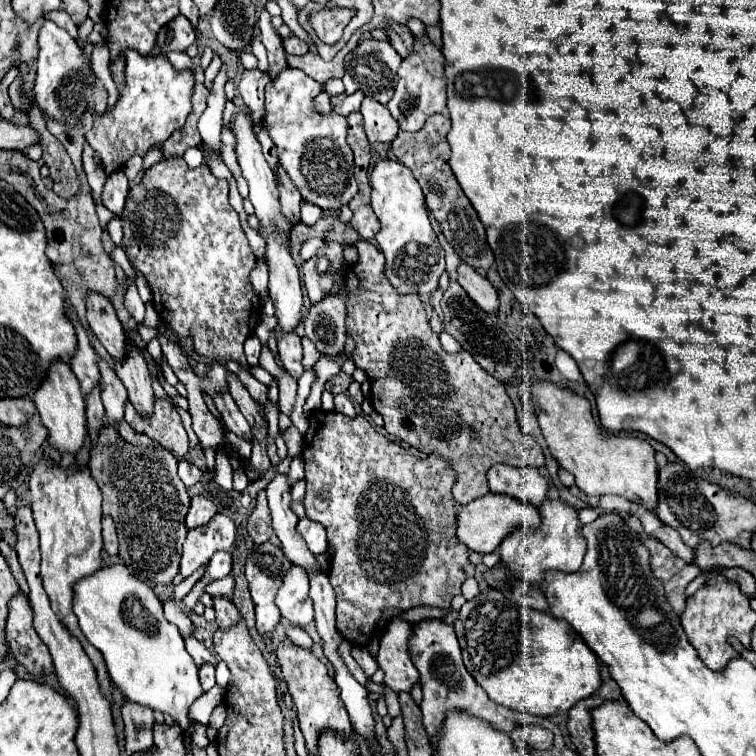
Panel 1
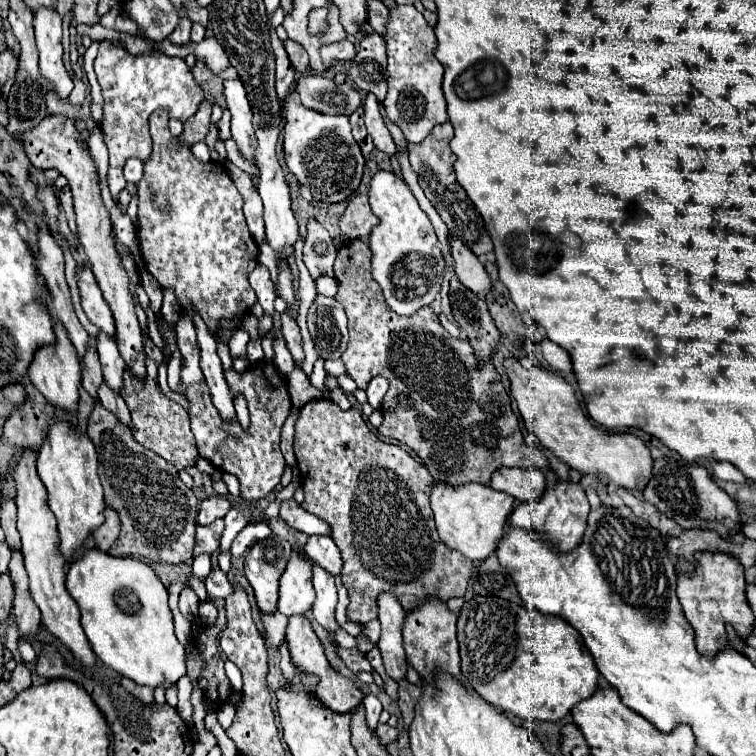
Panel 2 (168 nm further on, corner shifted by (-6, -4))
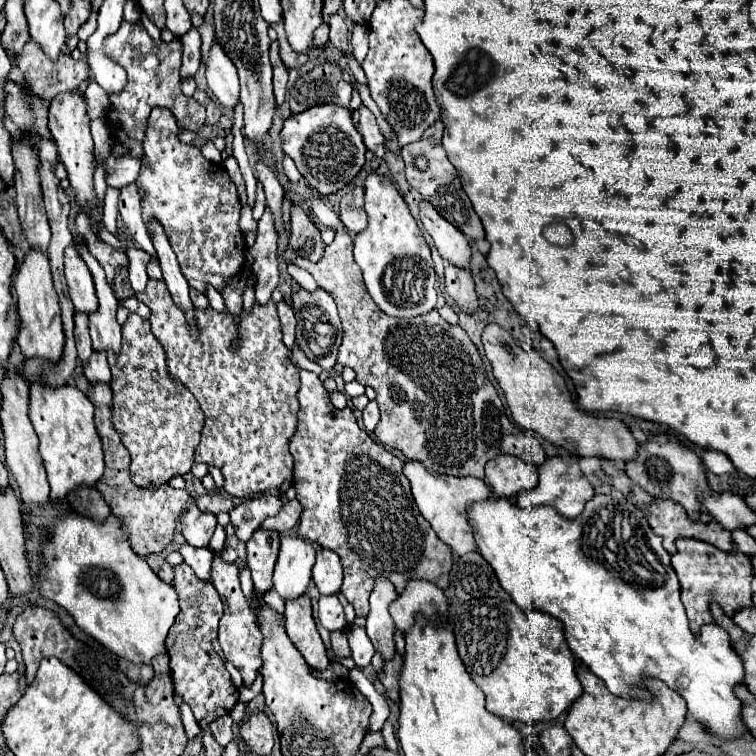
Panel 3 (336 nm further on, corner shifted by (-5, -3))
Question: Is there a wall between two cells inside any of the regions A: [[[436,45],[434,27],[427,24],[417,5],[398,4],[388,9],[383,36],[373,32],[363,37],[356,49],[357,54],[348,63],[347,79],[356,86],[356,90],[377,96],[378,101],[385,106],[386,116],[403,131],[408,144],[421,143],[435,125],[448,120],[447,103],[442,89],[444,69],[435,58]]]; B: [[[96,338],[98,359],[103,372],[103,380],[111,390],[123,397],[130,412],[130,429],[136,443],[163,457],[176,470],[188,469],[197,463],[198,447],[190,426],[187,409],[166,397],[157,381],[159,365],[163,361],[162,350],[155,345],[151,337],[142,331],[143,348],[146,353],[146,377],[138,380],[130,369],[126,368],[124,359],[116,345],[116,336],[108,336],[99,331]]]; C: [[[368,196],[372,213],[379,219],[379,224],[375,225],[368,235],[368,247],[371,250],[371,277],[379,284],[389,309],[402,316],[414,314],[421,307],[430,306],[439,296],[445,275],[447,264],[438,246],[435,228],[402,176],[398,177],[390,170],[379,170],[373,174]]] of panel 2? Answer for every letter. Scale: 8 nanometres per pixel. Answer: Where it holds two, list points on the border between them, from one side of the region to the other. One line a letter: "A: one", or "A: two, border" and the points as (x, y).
A: two, border (382, 36), (386, 60), (384, 68), (386, 93), (382, 102)
B: two, border (125, 367), (122, 372), (123, 384), (120, 393)
C: one

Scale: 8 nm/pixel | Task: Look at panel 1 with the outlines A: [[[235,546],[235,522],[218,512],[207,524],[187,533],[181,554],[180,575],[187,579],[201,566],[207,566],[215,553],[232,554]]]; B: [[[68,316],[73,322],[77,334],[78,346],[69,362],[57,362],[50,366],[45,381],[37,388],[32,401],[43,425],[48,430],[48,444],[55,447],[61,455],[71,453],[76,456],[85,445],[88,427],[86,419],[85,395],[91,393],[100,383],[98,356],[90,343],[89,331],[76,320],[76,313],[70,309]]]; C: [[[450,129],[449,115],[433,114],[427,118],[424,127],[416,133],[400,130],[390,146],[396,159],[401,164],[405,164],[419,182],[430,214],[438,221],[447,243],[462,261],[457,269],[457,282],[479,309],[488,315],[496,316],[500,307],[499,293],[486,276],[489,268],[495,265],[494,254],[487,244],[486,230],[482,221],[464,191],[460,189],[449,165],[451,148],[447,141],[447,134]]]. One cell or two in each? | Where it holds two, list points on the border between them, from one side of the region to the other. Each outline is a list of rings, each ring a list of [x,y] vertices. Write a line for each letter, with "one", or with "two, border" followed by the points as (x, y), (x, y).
A: one
B: two, border (68, 362), (81, 391), (85, 394)
C: two, border (462, 262), (472, 266), (485, 276)

